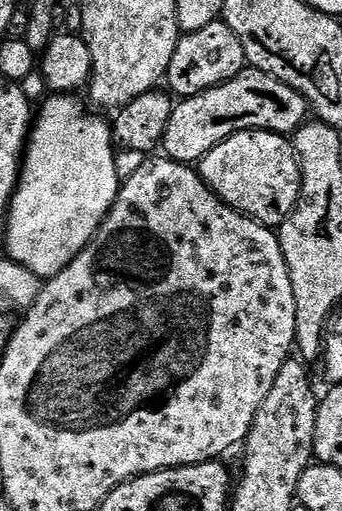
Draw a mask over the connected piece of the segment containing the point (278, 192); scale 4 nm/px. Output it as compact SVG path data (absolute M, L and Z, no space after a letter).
M245 130L239 134L228 136L212 152L202 157L196 169L208 188L221 202L226 202L241 214L247 214L253 222L262 226L277 228L298 207L298 197L302 195L302 165L298 163L298 153L294 150L294 143L287 135L274 134L271 130Z

